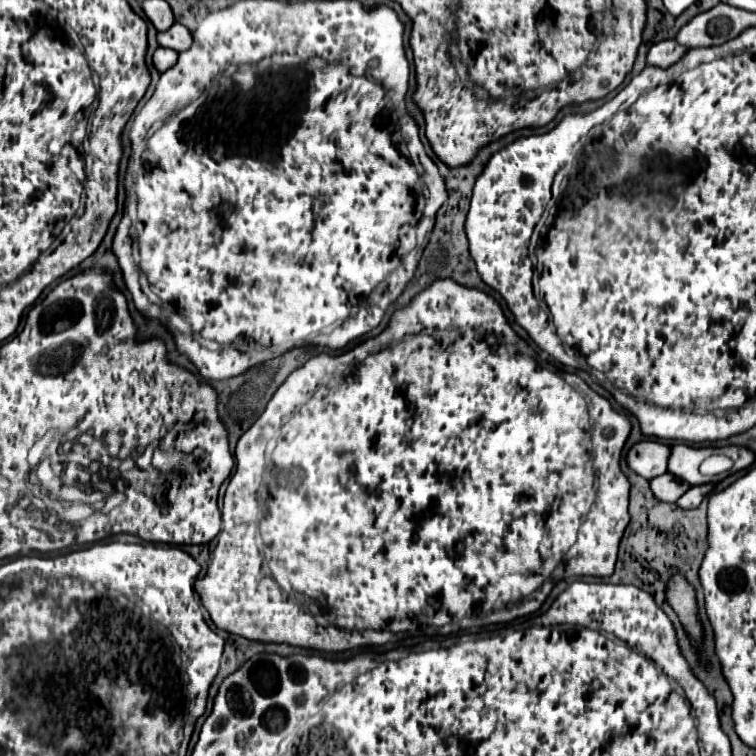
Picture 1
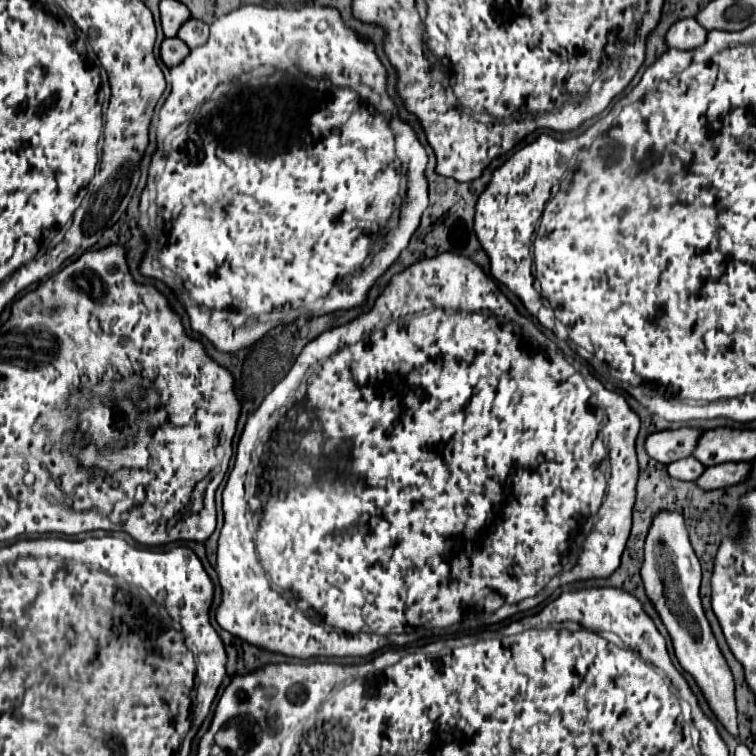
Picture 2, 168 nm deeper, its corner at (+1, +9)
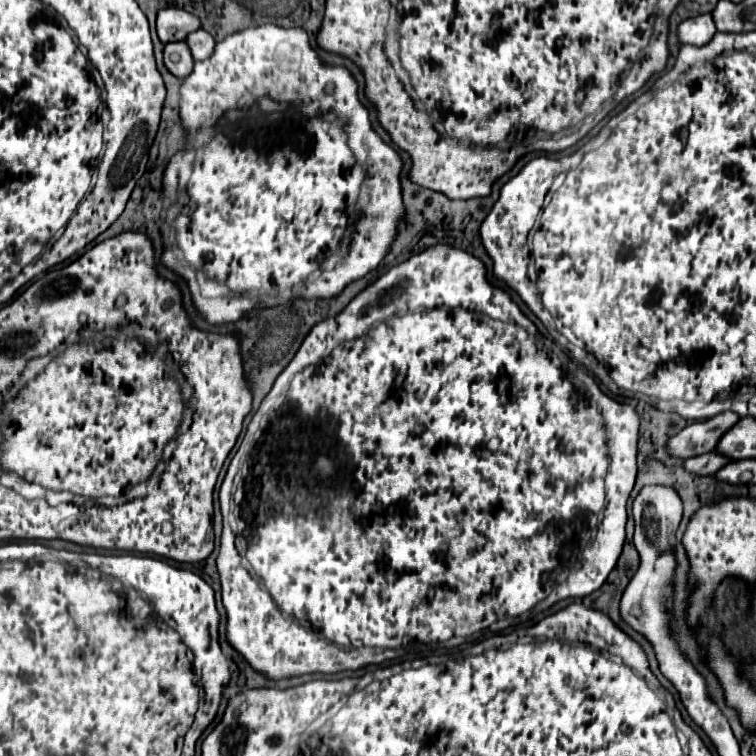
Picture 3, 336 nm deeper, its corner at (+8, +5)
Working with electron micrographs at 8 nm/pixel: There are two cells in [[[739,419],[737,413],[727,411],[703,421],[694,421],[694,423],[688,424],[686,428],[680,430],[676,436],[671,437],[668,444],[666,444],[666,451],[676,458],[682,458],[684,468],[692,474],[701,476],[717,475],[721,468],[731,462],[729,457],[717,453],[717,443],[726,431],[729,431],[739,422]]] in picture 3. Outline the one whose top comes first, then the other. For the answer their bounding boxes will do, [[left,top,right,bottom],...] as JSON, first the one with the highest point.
[[666,411,739,461],[683,451,731,476]]

